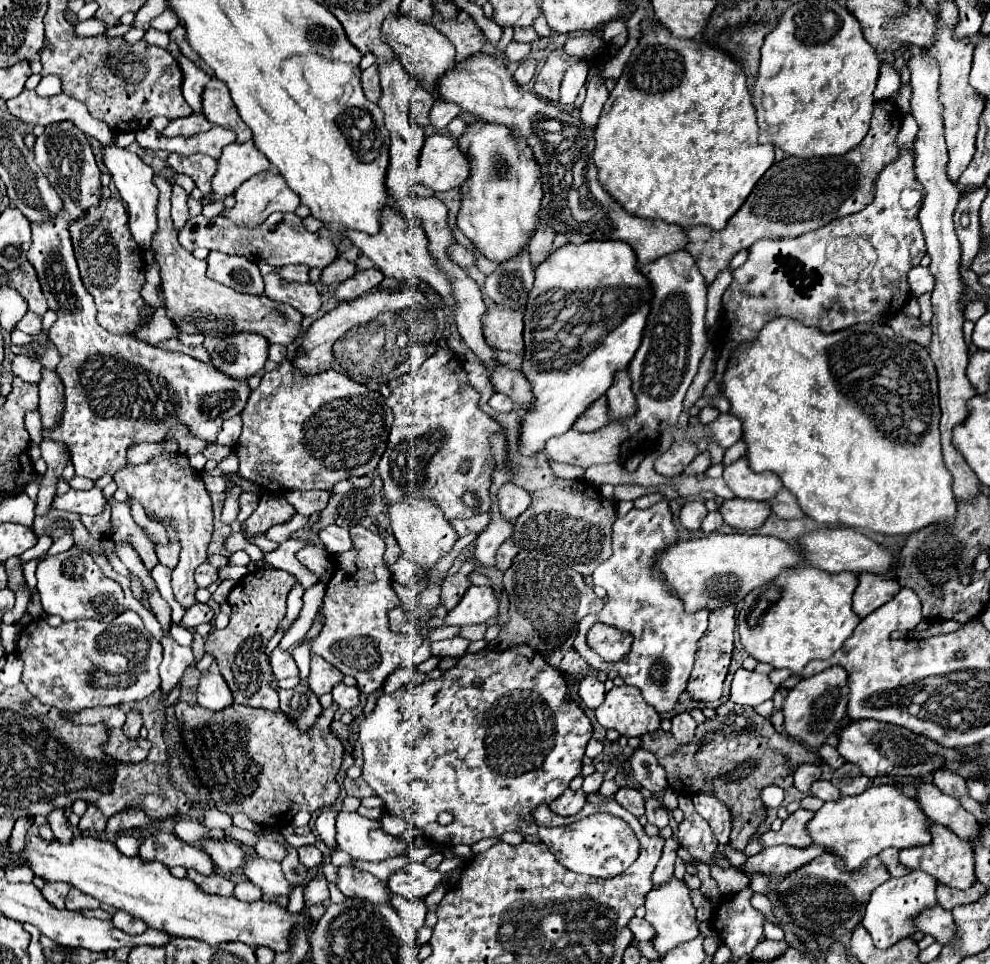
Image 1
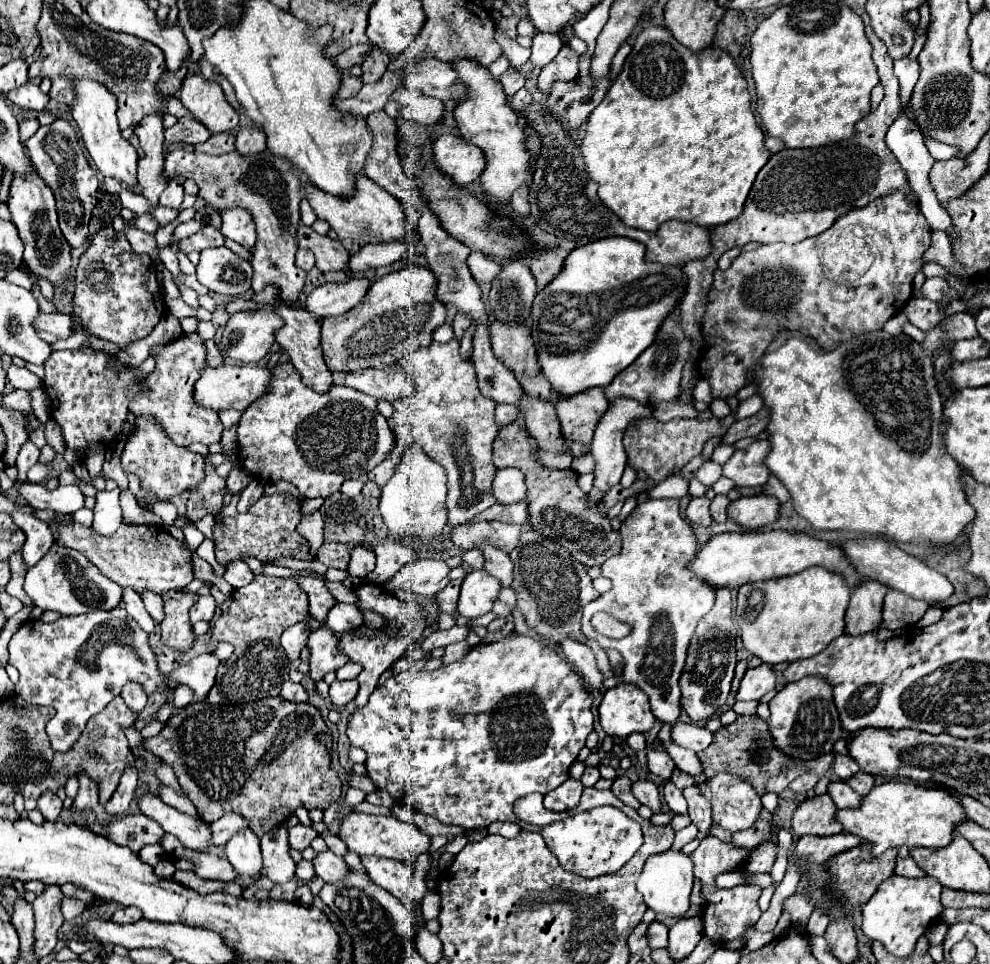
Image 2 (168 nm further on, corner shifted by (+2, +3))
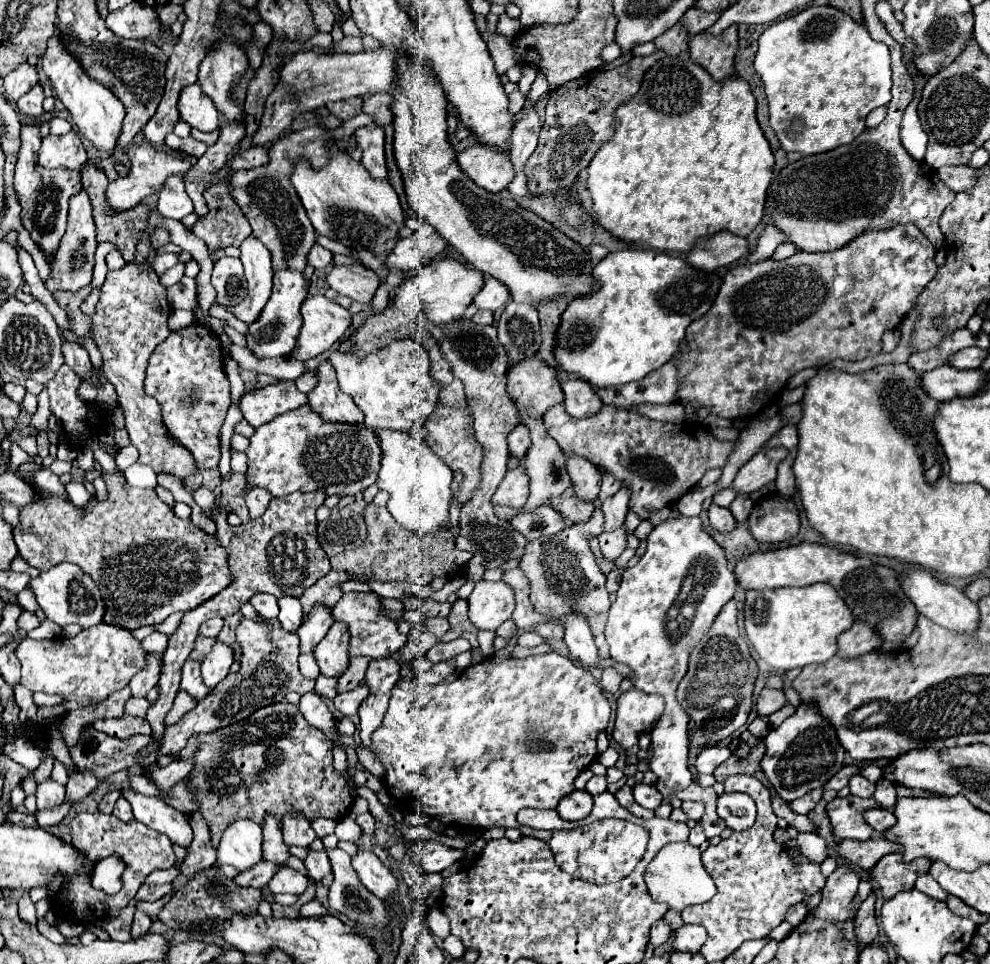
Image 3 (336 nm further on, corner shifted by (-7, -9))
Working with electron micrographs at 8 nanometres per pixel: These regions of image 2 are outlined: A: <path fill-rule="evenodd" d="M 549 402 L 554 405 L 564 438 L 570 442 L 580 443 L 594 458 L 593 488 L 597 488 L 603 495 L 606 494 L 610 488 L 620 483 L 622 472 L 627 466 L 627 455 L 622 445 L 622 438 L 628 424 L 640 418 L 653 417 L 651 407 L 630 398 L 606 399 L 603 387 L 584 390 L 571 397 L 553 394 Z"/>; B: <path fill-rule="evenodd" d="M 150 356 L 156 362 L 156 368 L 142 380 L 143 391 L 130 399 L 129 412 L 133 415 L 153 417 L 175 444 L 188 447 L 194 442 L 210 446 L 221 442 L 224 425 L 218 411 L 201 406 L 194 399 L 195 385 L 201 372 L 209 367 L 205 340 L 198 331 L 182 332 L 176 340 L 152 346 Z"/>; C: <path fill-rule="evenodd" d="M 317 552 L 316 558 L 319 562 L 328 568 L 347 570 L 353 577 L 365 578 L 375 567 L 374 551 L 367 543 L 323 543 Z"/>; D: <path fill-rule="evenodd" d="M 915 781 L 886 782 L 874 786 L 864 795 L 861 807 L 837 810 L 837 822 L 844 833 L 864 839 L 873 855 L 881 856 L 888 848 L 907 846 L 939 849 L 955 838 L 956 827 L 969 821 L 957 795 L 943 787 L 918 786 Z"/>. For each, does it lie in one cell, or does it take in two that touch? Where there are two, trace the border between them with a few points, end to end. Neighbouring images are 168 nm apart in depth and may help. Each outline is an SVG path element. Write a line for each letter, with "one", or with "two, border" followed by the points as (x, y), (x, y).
A: two, border (610, 400), (608, 407), (594, 428), (590, 446), (587, 448)
B: one
C: two, border (371, 548), (356, 546), (350, 552), (347, 569)
D: one

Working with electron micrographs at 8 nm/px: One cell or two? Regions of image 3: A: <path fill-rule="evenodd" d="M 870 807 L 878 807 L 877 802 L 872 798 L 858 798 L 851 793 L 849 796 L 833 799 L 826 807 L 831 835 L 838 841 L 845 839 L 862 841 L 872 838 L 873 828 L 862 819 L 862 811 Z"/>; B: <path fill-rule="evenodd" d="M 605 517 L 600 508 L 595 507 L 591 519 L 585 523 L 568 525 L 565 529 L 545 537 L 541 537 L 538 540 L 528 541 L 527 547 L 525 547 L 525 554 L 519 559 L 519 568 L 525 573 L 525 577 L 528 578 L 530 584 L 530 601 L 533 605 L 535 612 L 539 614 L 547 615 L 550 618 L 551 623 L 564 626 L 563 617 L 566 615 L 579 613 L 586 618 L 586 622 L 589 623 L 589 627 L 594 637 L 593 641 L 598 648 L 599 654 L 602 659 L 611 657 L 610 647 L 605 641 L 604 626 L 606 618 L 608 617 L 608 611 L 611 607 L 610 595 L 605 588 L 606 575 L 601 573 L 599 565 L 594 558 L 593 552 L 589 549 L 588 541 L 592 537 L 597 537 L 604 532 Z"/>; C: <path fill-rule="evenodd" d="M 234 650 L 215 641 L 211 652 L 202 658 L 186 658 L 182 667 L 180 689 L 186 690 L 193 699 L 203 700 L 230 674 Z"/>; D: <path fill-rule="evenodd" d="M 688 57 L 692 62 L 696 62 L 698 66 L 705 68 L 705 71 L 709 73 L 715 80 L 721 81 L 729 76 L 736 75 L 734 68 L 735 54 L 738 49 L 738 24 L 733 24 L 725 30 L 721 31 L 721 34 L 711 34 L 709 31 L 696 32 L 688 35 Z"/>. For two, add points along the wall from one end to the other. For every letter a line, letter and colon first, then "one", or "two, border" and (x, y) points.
A: one
B: one
C: two, border (203, 659), (200, 665), (201, 678), (211, 690)
D: one

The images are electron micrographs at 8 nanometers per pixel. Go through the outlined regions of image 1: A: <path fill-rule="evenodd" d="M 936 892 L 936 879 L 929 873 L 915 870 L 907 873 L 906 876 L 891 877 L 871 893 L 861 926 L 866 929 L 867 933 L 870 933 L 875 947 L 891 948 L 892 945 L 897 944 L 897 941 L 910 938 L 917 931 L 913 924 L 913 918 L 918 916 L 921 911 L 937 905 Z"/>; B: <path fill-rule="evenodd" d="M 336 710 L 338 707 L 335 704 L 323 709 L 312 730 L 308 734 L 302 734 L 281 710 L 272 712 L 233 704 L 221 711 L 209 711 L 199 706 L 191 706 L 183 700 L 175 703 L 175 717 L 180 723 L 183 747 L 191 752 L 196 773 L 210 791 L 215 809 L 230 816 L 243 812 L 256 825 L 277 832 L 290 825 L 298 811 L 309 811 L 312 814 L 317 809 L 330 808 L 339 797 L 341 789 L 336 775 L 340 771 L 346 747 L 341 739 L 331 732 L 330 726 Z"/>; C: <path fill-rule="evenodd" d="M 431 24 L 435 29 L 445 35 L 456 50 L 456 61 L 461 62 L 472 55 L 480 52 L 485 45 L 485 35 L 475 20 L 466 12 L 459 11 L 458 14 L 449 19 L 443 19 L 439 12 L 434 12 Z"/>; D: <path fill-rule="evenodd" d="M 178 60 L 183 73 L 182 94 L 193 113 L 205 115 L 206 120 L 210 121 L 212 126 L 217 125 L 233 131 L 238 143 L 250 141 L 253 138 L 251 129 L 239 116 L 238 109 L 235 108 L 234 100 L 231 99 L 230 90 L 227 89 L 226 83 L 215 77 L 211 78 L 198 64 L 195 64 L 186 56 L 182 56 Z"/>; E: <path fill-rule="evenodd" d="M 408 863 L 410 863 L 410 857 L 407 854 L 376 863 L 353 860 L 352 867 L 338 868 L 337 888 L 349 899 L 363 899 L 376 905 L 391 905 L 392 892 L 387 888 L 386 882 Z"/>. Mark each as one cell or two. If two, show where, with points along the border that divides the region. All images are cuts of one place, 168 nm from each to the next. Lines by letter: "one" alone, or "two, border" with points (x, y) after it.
A: one
B: one
C: one
D: two, border (210, 77), (201, 94), (203, 113)
E: two, border (352, 866), (369, 871), (385, 882)

